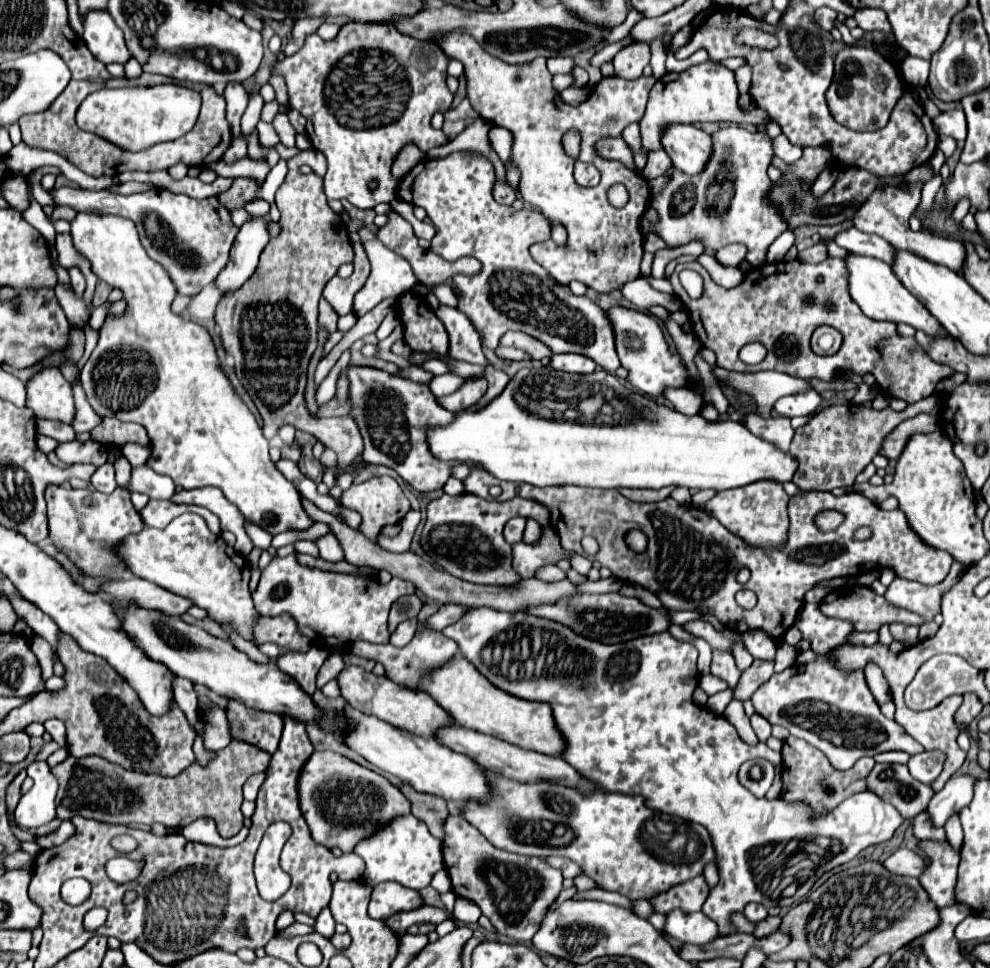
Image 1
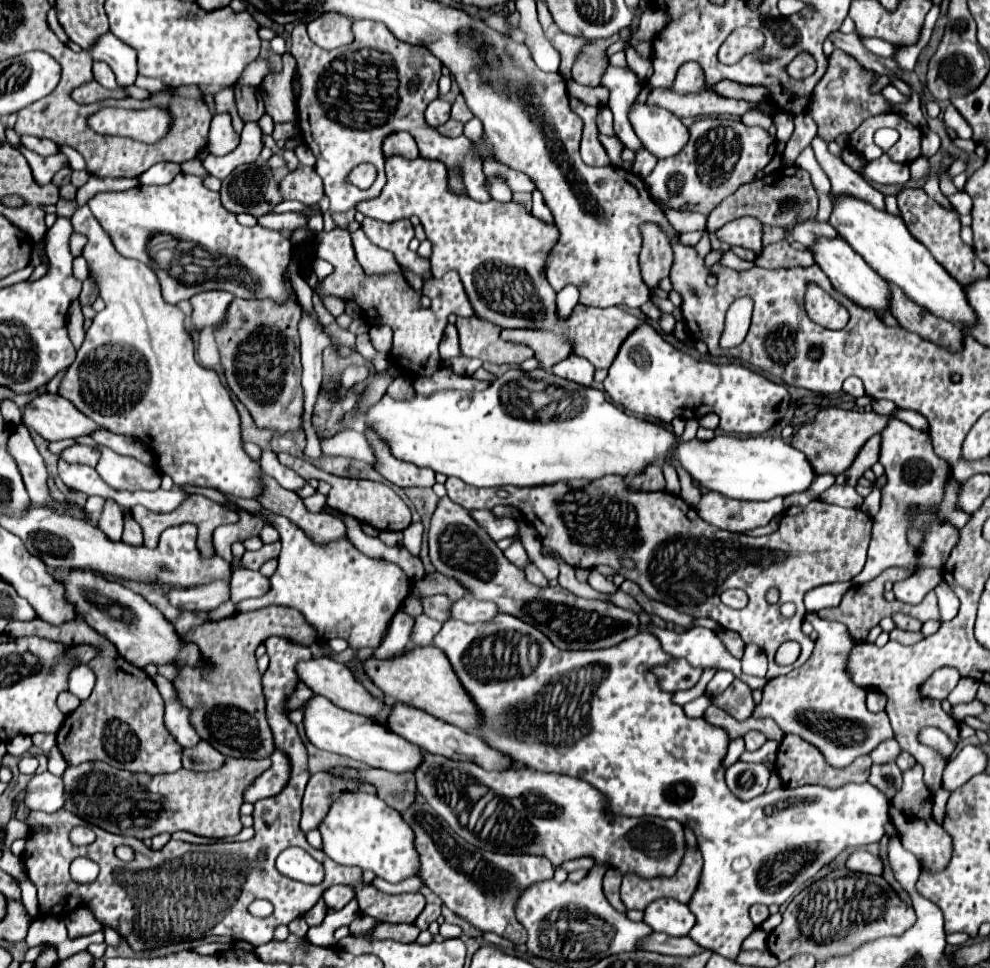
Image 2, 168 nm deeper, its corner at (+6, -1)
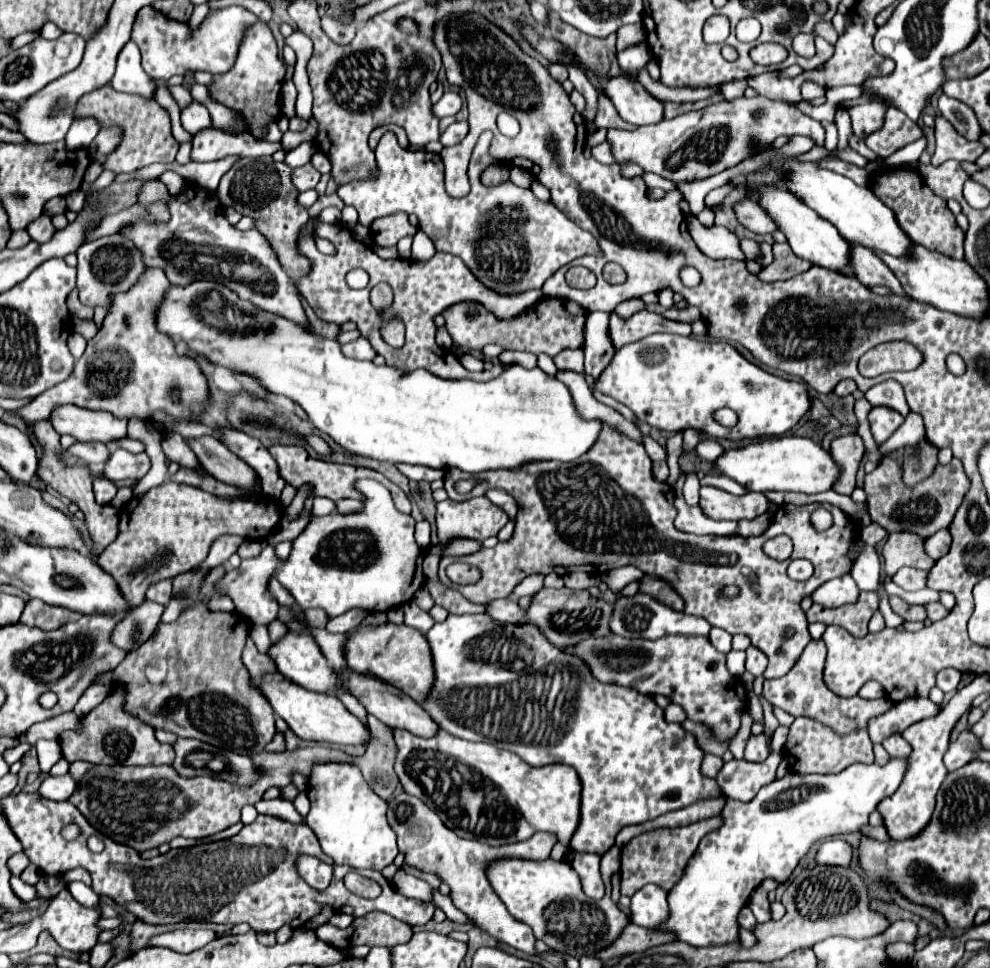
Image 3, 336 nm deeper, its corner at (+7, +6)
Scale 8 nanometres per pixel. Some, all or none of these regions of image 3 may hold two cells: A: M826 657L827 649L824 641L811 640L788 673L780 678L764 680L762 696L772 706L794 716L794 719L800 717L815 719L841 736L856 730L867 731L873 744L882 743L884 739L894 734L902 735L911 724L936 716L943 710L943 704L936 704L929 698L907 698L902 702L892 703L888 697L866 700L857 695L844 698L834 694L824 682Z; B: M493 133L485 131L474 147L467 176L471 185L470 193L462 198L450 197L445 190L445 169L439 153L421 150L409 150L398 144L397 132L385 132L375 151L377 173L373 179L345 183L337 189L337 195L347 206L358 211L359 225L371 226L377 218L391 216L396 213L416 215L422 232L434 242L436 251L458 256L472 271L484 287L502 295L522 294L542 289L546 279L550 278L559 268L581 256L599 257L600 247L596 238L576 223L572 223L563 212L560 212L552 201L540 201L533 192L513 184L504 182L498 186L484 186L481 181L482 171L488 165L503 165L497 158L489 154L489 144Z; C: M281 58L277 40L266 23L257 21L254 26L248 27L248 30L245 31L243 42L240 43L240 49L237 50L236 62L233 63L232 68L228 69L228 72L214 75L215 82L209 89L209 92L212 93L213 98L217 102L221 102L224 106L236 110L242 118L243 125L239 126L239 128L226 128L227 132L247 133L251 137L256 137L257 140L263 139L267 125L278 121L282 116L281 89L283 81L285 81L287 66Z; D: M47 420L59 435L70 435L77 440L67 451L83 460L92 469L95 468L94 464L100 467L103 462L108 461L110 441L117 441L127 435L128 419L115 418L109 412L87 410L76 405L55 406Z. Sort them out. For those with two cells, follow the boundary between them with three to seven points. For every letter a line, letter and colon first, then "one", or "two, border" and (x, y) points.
A: two, border (894, 705), (874, 717), (868, 723), (867, 730)
B: one
C: one
D: two, border (77, 441), (99, 440), (108, 445)

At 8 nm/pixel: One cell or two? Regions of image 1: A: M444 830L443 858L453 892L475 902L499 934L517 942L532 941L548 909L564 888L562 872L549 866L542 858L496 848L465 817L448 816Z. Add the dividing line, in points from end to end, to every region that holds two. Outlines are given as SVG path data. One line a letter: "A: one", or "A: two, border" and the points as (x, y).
A: one

